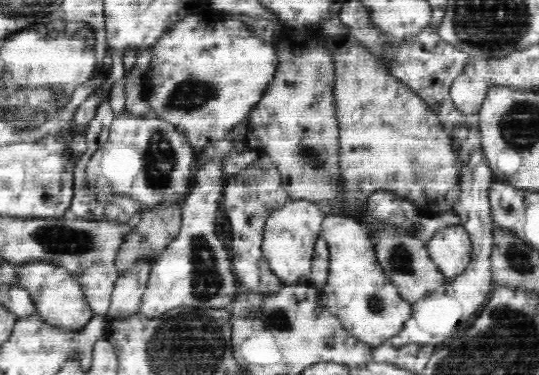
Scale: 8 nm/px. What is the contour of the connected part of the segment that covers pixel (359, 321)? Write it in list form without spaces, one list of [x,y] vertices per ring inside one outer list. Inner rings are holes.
[[[353,214],[329,215],[322,221],[321,237],[325,238],[330,252],[328,285],[321,291],[329,312],[341,321],[347,333],[353,334],[359,341],[365,341],[367,345],[373,345],[374,348],[395,337],[411,318],[412,304],[399,296],[397,287],[387,279],[379,266],[367,228],[359,219],[355,219]]]

